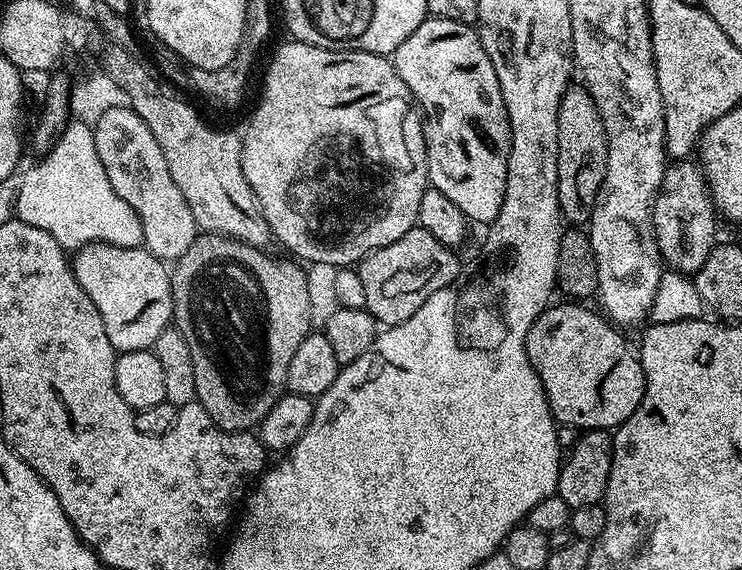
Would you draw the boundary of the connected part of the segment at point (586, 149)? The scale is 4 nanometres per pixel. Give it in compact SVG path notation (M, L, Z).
M583 86L569 87L558 110L558 202L560 215L569 225L584 226L592 211L606 174L608 139L594 98Z

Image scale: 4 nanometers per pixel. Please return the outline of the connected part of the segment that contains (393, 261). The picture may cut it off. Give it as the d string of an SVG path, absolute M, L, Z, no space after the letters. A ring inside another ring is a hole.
M412 228L398 242L390 242L390 246L382 246L364 257L358 265L362 278L362 287L366 294L364 307L376 320L377 325L391 326L406 322L410 314L434 294L434 290L442 290L446 285L454 283L461 275L460 260L451 252L449 245L443 240L434 238L424 228Z

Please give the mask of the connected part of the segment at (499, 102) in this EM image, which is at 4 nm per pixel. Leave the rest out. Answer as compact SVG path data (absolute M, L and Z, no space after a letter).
M425 18L418 30L396 48L394 63L396 73L412 91L412 99L422 113L429 185L446 194L446 198L450 198L469 221L477 220L481 226L491 224L502 210L506 194L512 131L502 90L498 86L498 74L494 74L494 66L482 46L479 31L471 24Z

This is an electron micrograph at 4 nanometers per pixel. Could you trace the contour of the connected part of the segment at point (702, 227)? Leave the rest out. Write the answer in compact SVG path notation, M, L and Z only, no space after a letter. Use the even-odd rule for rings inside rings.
M680 158L669 163L664 170L664 181L652 204L652 228L660 247L663 263L673 272L694 274L702 270L706 258L718 243L716 237L718 213L712 194L699 163Z

